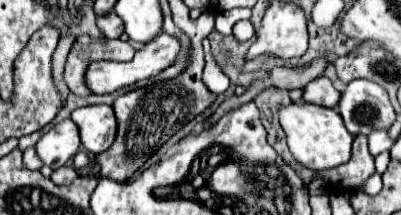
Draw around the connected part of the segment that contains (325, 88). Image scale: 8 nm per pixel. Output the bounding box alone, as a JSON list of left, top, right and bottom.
[303,76,339,108]

